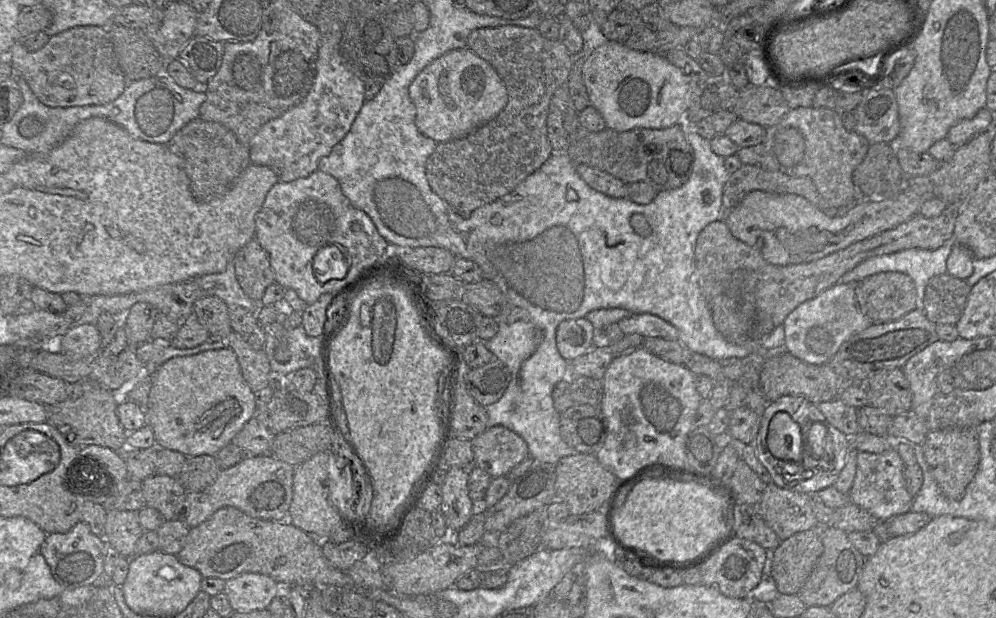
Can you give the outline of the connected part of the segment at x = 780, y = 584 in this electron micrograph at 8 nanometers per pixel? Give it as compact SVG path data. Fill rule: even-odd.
M823 526L782 540L774 550L771 575L778 594L797 595L823 552Z

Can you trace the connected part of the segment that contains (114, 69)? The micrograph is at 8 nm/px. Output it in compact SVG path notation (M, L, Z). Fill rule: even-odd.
M78 26L49 37L39 50L27 51L21 42L16 42L5 56L11 63L15 77L21 76L40 102L49 107L73 107L104 105L116 100L125 90L128 81L115 55L113 43L107 28Z

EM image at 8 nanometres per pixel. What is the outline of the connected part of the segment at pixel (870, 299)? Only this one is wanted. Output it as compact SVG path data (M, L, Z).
M880 272L856 284L858 303L872 324L895 321L916 309L913 279L902 272Z

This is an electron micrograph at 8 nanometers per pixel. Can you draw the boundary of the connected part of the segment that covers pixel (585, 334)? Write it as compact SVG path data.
M584 318L564 320L556 329L556 344L561 356L569 363L593 347L596 330Z

